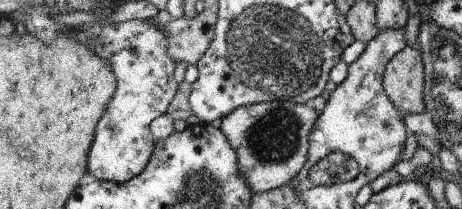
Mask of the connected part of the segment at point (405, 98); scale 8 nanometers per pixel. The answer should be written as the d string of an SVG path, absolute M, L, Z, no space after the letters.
M406 46L398 52L384 73L384 88L390 101L396 106L402 117L410 113L422 113L425 108L425 64L421 51Z

